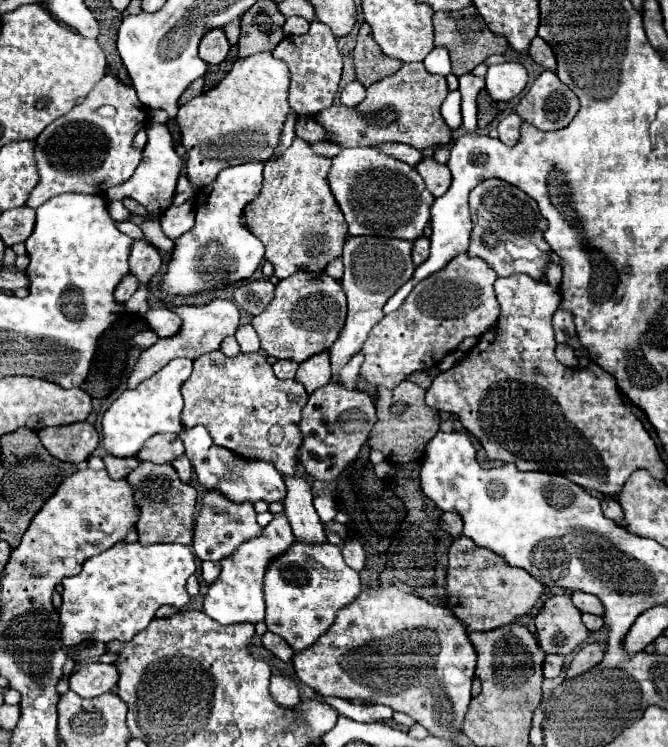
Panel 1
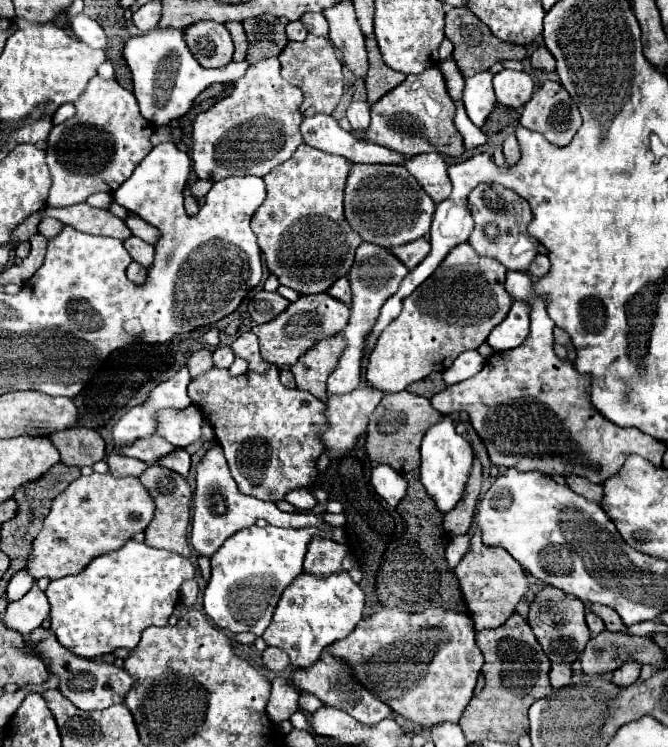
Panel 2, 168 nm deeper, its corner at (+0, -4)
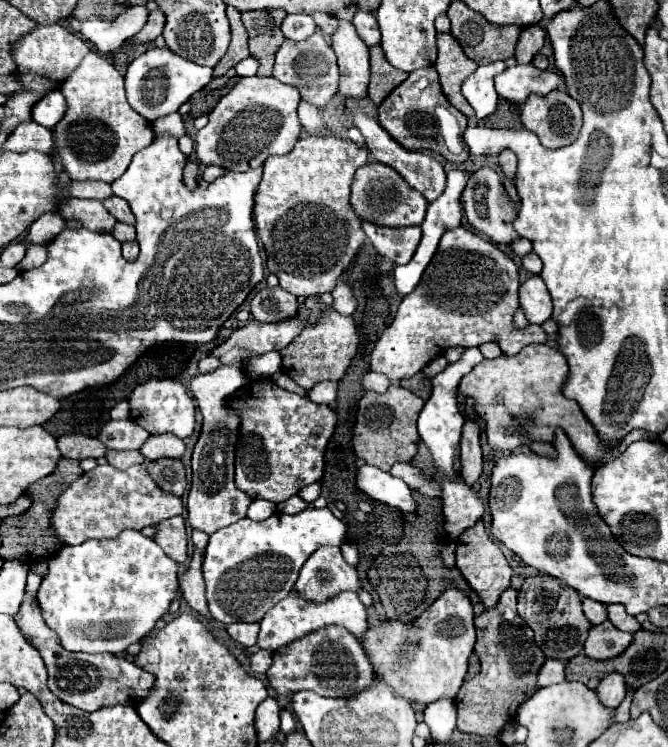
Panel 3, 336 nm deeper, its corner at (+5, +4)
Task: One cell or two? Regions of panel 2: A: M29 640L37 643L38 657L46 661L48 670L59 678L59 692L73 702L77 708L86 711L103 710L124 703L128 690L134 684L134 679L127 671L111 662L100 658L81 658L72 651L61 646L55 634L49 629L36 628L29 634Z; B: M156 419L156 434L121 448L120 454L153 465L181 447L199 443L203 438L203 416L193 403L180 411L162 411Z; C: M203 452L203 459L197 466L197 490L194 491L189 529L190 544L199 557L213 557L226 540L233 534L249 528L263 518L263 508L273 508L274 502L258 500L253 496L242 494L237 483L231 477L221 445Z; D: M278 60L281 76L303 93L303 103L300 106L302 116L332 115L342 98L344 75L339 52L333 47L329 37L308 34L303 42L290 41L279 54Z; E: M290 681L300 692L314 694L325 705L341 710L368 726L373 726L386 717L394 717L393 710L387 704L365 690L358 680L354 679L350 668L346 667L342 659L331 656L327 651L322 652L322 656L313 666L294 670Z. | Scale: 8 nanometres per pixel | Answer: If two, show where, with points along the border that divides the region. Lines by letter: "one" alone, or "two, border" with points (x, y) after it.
A: one
B: two, border (156, 434), (164, 437), (170, 443), (181, 446)
C: one
D: one
E: one

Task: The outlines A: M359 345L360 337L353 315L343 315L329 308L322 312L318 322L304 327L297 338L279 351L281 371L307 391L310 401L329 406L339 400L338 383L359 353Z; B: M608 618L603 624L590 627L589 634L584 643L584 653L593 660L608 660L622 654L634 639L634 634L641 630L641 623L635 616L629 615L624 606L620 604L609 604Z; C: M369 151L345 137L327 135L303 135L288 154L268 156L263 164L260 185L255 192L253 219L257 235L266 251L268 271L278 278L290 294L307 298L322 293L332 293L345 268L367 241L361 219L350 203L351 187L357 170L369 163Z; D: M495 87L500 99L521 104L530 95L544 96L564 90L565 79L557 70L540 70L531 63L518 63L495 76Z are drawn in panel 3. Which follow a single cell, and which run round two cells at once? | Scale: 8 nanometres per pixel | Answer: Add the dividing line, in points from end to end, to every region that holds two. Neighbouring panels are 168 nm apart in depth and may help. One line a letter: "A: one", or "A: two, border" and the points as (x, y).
A: two, border (337, 383), (331, 380), (324, 380), (306, 390)
B: two, border (609, 621), (619, 629), (630, 632), (633, 635)
C: one
D: one

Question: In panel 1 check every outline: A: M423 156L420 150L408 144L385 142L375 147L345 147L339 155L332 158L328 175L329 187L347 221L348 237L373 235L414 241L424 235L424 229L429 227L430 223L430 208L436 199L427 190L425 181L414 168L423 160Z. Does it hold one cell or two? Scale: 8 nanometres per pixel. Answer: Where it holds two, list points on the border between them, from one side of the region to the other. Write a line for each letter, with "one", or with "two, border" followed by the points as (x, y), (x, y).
A: two, border (374, 147), (383, 154), (396, 157), (413, 166)

